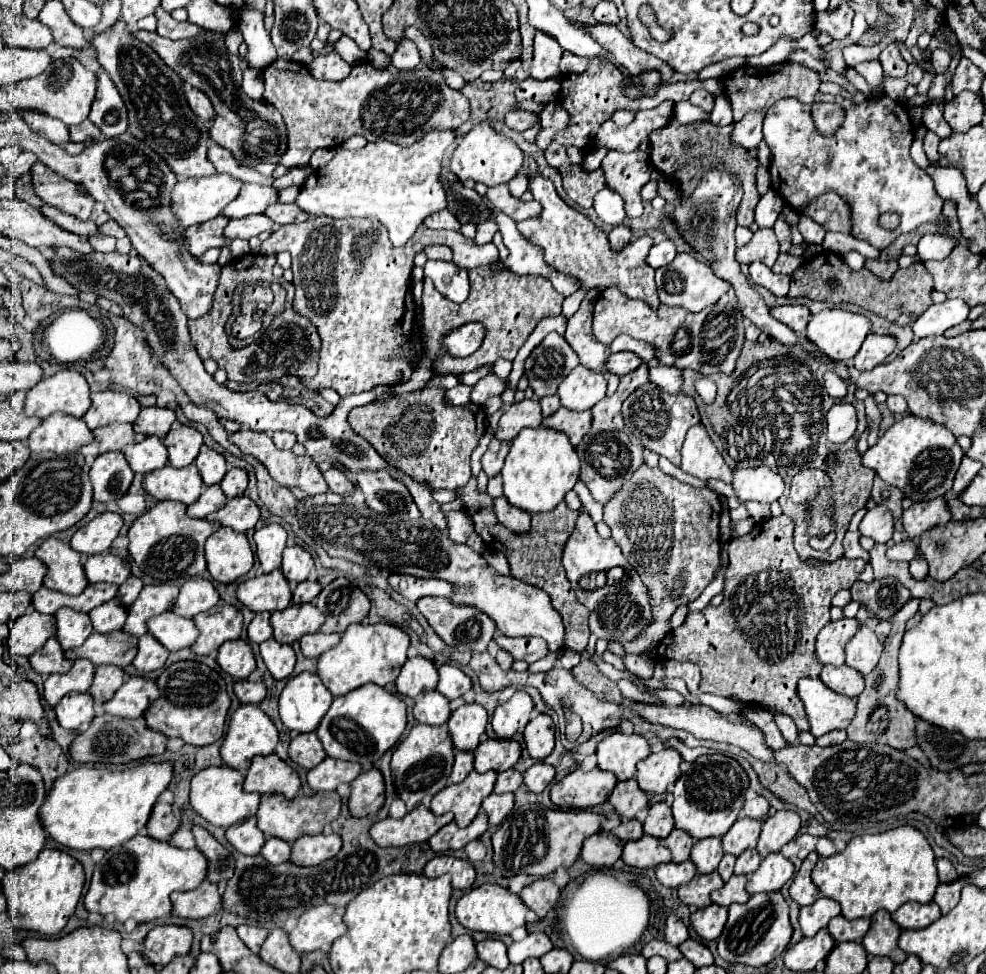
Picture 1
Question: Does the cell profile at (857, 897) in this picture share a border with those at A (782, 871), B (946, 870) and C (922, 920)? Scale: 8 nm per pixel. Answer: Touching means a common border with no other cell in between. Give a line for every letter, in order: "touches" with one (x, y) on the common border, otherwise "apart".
A: apart
B: touches (936, 871)
C: touches (912, 901)

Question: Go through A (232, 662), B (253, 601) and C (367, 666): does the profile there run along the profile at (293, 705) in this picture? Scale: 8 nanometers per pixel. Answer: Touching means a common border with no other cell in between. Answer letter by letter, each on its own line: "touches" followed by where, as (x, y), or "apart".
A: apart
B: apart
C: touches (324, 684)

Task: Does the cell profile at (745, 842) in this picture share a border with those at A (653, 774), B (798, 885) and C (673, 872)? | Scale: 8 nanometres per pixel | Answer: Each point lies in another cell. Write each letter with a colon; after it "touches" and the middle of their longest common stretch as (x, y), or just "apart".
A: apart
B: apart
C: apart

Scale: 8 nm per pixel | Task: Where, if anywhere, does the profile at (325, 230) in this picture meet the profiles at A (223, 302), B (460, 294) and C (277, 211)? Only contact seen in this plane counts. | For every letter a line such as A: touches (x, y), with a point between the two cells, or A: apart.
A: touches (306, 317)
B: touches (459, 265)
C: touches (293, 223)

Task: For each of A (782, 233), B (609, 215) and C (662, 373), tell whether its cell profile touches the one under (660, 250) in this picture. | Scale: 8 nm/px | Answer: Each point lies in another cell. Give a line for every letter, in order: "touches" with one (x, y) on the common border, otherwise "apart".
A: apart
B: apart
C: apart

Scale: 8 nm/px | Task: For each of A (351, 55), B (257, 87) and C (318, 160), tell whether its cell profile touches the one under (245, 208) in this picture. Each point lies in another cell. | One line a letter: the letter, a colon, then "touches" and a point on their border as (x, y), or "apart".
A: apart
B: apart
C: apart

